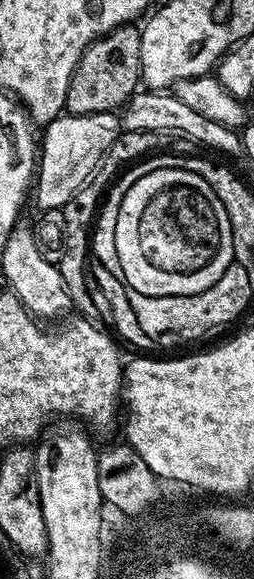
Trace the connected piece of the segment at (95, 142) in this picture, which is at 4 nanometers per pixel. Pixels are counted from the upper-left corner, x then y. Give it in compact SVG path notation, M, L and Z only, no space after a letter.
M115 112L94 115L68 113L55 117L49 125L43 126L42 140L38 145L38 168L34 174L37 210L63 209L65 203L96 172L96 166L103 161L121 132L122 121Z

